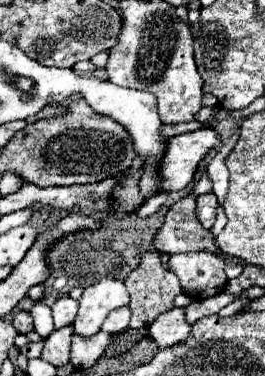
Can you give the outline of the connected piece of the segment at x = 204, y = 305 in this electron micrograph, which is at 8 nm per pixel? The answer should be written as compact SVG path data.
M226 291L224 293L218 293L210 299L196 299L192 301L188 307L184 307L184 315L186 315L186 321L190 325L194 325L198 319L202 317L208 317L208 315L214 315L218 313L222 307L226 307L230 301L234 301Z

